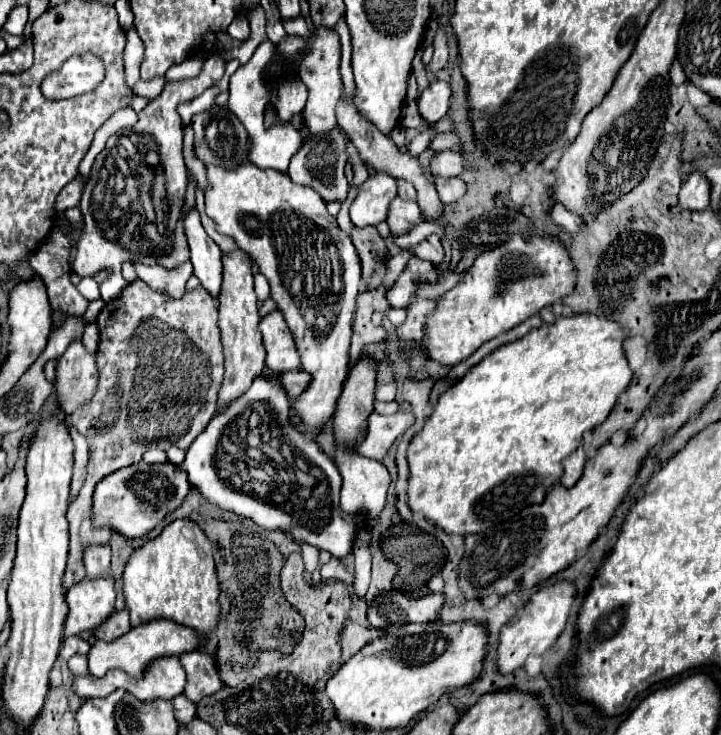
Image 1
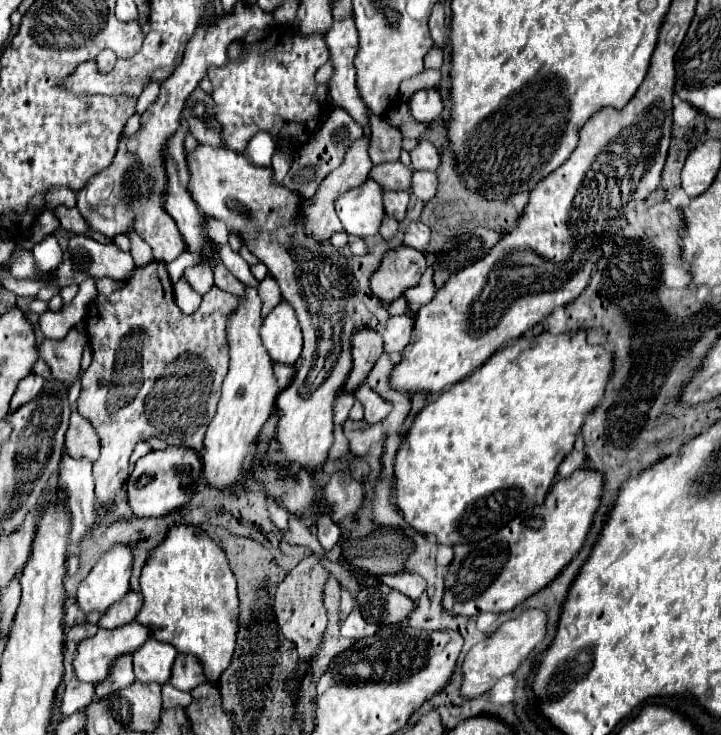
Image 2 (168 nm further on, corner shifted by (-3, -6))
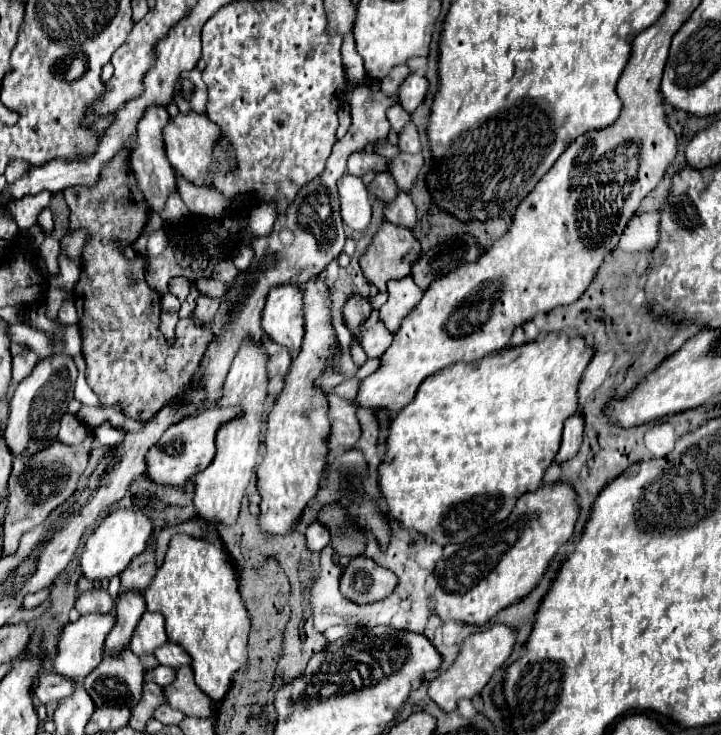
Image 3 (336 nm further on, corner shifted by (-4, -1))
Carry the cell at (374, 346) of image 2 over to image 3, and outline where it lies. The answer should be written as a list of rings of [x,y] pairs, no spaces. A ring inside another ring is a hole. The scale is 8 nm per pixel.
[[[360,295],[348,297],[342,315],[344,315],[346,327],[348,327],[356,337],[362,333],[362,325],[364,325],[364,321],[370,317],[370,311],[372,311],[372,307],[370,307],[370,301],[368,301],[368,299],[364,299],[364,297],[360,297]]]

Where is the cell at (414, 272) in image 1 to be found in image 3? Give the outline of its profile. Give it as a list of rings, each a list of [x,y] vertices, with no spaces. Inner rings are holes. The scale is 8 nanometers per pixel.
[[[388,221],[382,223],[380,231],[376,233],[374,241],[370,243],[370,247],[366,249],[366,253],[362,255],[360,259],[360,267],[364,271],[364,277],[378,287],[378,291],[386,291],[386,283],[390,279],[402,279],[402,277],[408,277],[412,273],[412,267],[420,261],[420,255],[422,255],[422,249],[420,249],[420,243],[418,239],[412,235],[410,229],[406,227],[396,227]]]

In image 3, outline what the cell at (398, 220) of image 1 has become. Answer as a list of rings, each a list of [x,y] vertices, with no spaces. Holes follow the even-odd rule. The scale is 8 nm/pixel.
[[[380,173],[380,175],[374,177],[372,193],[384,203],[392,203],[396,199],[396,195],[398,195],[398,185],[394,183],[390,173]]]

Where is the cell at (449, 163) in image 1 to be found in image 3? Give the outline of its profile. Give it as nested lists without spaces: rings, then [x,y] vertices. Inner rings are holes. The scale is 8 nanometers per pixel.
[[[408,123],[408,127],[400,133],[400,143],[398,143],[398,147],[400,147],[400,151],[404,151],[404,153],[412,153],[412,155],[422,153],[418,129],[416,129],[414,123]]]

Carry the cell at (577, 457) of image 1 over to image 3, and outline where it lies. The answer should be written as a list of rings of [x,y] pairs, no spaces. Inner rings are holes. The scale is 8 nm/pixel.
[[[580,413],[566,419],[560,451],[556,453],[556,459],[554,459],[556,463],[564,463],[564,461],[572,459],[578,453],[580,443],[582,443],[582,431],[584,431],[584,419],[582,419]]]

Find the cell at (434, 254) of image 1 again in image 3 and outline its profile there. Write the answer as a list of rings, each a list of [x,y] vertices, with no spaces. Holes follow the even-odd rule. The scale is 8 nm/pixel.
[[[404,191],[398,193],[398,197],[396,197],[394,203],[386,205],[384,215],[386,215],[386,219],[388,219],[390,223],[400,225],[400,227],[408,227],[408,229],[414,229],[414,225],[416,225],[416,221],[418,221],[418,217],[416,217],[416,207],[414,207],[410,195],[404,193]]]

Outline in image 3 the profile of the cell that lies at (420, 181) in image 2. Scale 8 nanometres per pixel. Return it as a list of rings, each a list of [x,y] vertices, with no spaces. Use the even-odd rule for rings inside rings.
[[[400,153],[396,159],[392,159],[388,163],[388,169],[390,169],[390,175],[394,177],[396,185],[402,191],[410,193],[410,189],[416,183],[416,177],[418,177],[418,171],[422,169],[422,165],[424,165],[422,155],[406,155],[406,153]]]

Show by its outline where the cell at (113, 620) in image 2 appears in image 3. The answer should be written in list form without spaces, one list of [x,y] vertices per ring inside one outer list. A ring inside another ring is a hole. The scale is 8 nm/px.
[[[152,541],[148,543],[146,551],[138,555],[130,567],[120,575],[120,589],[122,591],[144,591],[152,577],[156,575],[156,565],[154,565],[154,555],[152,555]]]

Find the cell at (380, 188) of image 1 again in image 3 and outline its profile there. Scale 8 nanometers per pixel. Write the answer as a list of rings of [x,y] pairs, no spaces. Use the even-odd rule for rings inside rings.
[[[342,175],[338,179],[338,193],[344,223],[354,231],[364,231],[370,225],[372,203],[362,179],[354,175]]]

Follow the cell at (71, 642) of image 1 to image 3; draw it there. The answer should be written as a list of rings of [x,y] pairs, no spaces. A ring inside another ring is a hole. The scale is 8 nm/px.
[[[94,589],[90,593],[82,593],[76,599],[74,607],[80,615],[86,615],[86,613],[108,614],[114,611],[114,601],[108,597],[106,589]]]

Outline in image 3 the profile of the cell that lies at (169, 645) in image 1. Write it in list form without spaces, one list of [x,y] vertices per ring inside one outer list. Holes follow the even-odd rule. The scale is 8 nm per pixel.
[[[114,613],[108,615],[82,615],[76,623],[68,623],[62,631],[60,643],[58,643],[58,657],[54,659],[56,673],[70,677],[70,679],[84,679],[98,663],[102,661],[104,641],[110,629],[114,627]]]

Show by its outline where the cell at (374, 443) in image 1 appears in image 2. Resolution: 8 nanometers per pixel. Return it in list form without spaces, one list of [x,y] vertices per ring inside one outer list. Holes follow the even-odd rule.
[[[347,418],[343,422],[343,430],[349,440],[349,452],[357,454],[357,456],[365,456],[373,444],[383,440],[383,428],[377,424],[369,426],[365,420],[355,422],[355,420]]]

